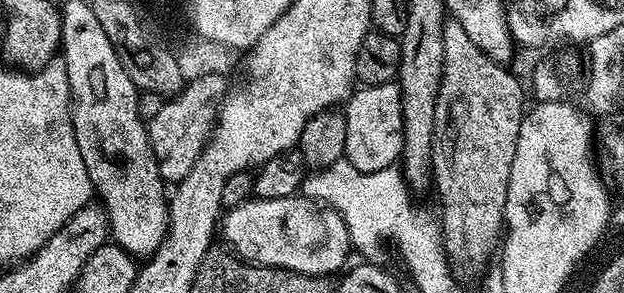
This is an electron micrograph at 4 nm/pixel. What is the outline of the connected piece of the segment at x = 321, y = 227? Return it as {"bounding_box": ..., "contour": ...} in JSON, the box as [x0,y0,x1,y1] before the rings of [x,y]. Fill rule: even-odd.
{"bounding_box":[221,193,353,277],"contour":[[[302,193],[287,197],[277,197],[276,200],[252,197],[248,199],[247,202],[230,208],[230,210],[228,210],[226,214],[222,216],[221,235],[222,231],[223,239],[228,243],[228,245],[226,244],[226,246],[230,248],[230,250],[234,252],[234,254],[238,256],[238,258],[242,259],[244,263],[253,263],[257,267],[280,267],[281,269],[285,269],[286,271],[296,271],[297,273],[301,273],[302,275],[321,275],[324,277],[334,276],[334,271],[337,270],[338,267],[346,261],[347,254],[352,254],[353,251],[351,238],[349,237],[349,229],[345,225],[345,221],[339,215],[338,211],[334,211],[334,209],[329,206],[320,205],[318,202],[316,202],[316,200],[308,199],[307,196]]]}

